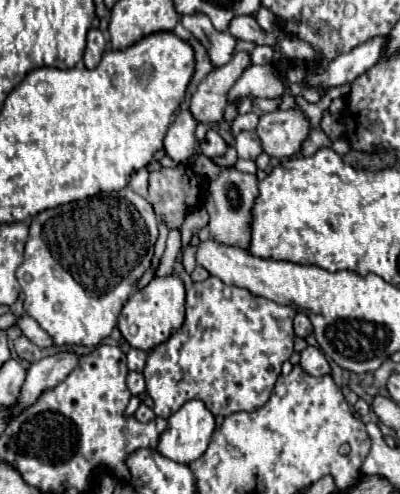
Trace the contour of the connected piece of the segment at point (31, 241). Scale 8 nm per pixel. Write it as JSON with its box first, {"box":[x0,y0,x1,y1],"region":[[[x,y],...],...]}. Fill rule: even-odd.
{"box":[16,186,158,346],"region":[[[128,186],[118,192],[100,192],[86,200],[40,212],[30,220],[24,262],[16,270],[16,278],[24,292],[26,314],[50,334],[56,346],[98,346],[110,336],[122,306],[134,292],[142,274],[150,268],[156,240],[158,216],[152,204]]]}

